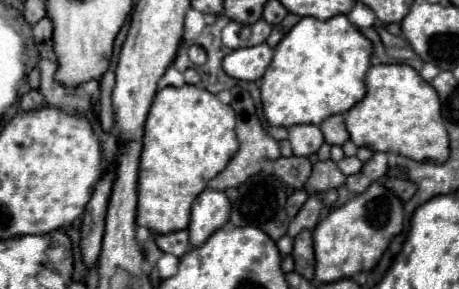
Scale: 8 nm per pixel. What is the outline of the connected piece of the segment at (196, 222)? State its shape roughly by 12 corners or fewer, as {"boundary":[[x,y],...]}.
{"boundary":[[206,188],[192,204],[190,244],[200,246],[226,226],[232,204]]}

